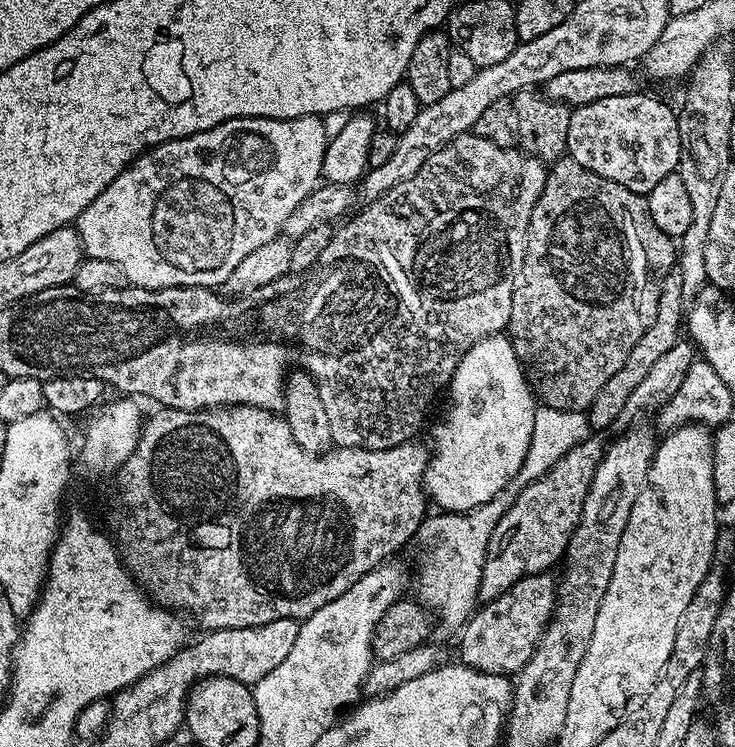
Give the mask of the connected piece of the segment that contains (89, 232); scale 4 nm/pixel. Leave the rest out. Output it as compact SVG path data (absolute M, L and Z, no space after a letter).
M239 116L205 132L183 136L180 140L171 140L158 145L157 148L149 148L147 152L137 156L126 170L122 170L122 174L118 174L118 178L114 178L114 182L110 182L110 186L106 186L106 190L102 190L102 194L98 194L98 198L94 198L94 202L90 202L90 206L86 206L86 210L82 210L82 214L75 220L74 227L80 236L80 247L84 249L87 258L106 258L122 266L122 270L126 270L129 285L137 288L215 289L217 286L223 286L226 278L234 274L238 262L246 258L246 254L254 254L258 246L281 235L286 218L290 217L298 204L321 183L324 155L329 139L324 129L324 121L319 116L303 116L293 120Z

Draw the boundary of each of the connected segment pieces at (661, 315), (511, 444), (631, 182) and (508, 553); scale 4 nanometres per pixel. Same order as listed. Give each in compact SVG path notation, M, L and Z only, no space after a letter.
M673 266L660 287L658 314L654 314L654 322L650 322L650 330L646 330L642 338L638 338L634 350L630 350L630 358L626 358L626 362L622 362L622 367L618 369L618 374L614 374L614 378L610 378L610 382L606 382L602 390L598 390L598 398L594 398L594 402L588 407L586 415L593 429L608 427L611 429L615 425L618 414L622 414L622 406L626 406L630 394L634 394L634 386L638 386L638 382L646 378L646 373L654 367L654 362L658 362L658 358L662 358L662 354L666 354L670 346L674 346L682 339L682 317L685 312L682 270L678 266Z
M504 334L480 340L464 355L454 370L446 396L452 401L448 404L444 421L432 432L424 490L427 499L440 507L437 509L444 512L470 512L501 495L505 491L504 487L515 481L518 470L522 470L526 450L530 450L530 434L534 434L534 414L538 401L524 376L524 366L516 357L511 339Z
M643 90L622 94L614 98L602 98L581 108L572 109L568 131L567 155L578 166L647 194L680 166L680 135L677 113L656 96L647 96Z
M595 438L583 440L560 458L549 472L542 474L542 478L530 482L515 493L516 500L514 496L506 514L502 514L502 518L496 523L496 529L488 543L486 562L482 566L479 594L481 601L487 602L498 598L522 578L536 576L540 572L548 572L555 564L557 567L561 563L562 557L568 551L568 539L572 537L572 531L576 529L576 523L580 521L582 506L586 502L586 494L590 490L590 482L602 462L605 447L605 441L595 440Z

